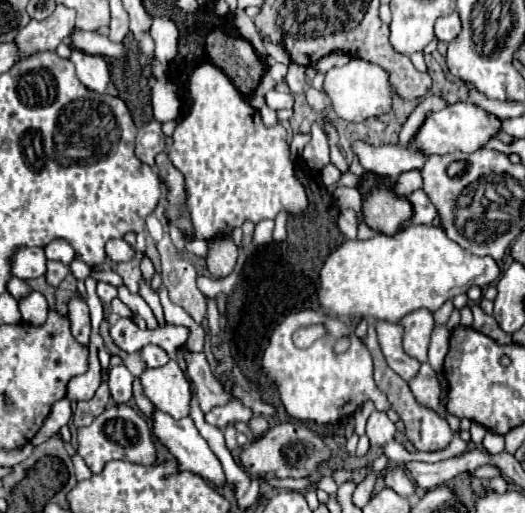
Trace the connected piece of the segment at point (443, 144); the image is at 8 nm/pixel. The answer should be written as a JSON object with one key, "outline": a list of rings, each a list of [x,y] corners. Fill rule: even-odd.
{"outline":[[[454,103],[444,107],[442,111],[430,113],[424,123],[420,125],[418,133],[412,139],[412,149],[422,151],[424,155],[448,155],[450,151],[462,151],[472,153],[478,147],[482,147],[496,131],[500,123],[494,115],[486,113],[484,109],[476,107],[474,103]]]}

